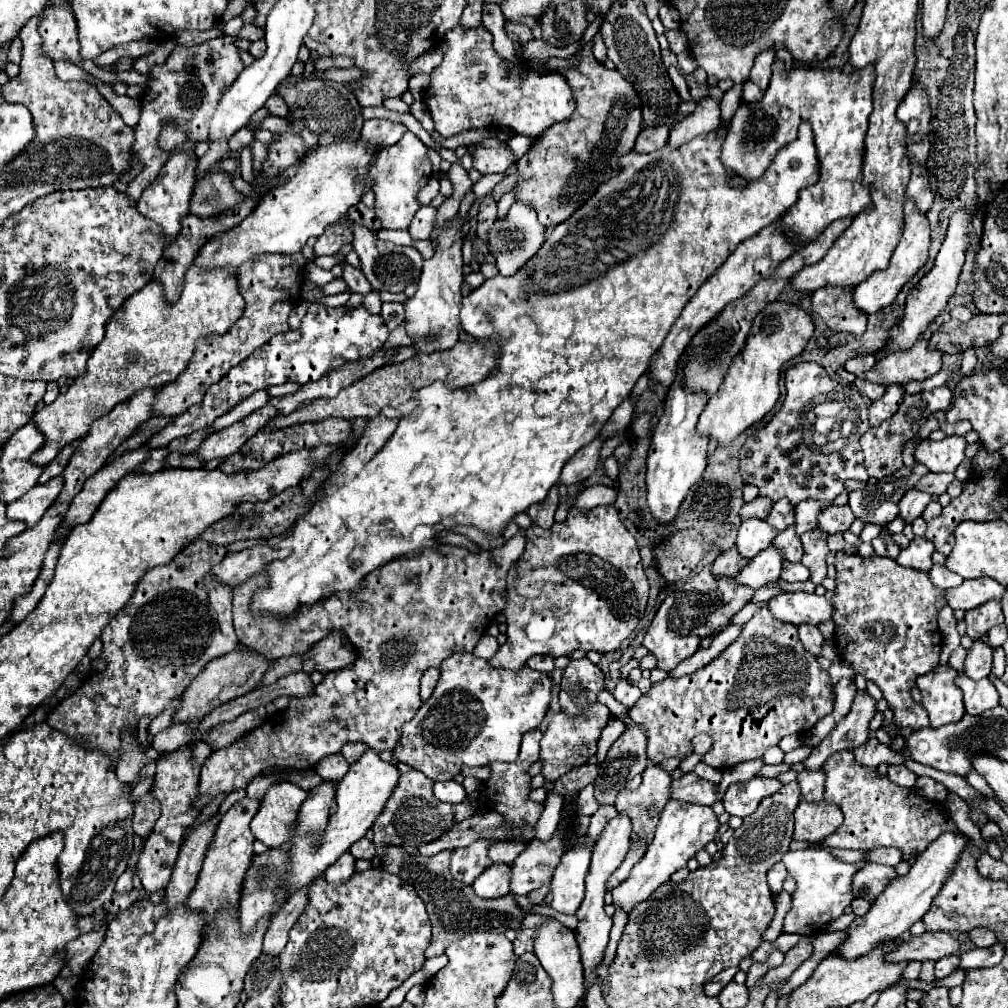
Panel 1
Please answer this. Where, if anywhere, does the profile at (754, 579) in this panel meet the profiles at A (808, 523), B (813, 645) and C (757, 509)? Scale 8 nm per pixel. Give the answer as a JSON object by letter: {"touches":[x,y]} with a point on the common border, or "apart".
{"A":"apart","B":"apart","C":"apart"}

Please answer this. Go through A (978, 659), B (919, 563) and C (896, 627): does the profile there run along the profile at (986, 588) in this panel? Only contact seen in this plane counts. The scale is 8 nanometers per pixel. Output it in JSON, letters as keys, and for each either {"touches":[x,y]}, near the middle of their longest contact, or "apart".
{"A":"apart","B":"apart","C":{"touches":[944,598]}}

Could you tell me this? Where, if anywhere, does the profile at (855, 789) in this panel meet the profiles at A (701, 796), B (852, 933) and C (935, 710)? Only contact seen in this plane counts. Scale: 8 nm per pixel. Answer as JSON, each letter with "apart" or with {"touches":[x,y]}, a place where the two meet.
{"A":"apart","B":{"touches":[933,841]},"C":"apart"}

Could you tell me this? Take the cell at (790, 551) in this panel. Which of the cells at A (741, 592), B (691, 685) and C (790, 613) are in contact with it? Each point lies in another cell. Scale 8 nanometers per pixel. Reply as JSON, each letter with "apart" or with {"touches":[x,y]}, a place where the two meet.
{"A":"apart","B":"apart","C":"apart"}

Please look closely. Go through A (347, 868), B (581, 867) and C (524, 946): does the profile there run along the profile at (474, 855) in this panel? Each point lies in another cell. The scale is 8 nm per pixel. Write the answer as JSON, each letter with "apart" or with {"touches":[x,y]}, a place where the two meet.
{"A":"apart","B":"apart","C":"apart"}

